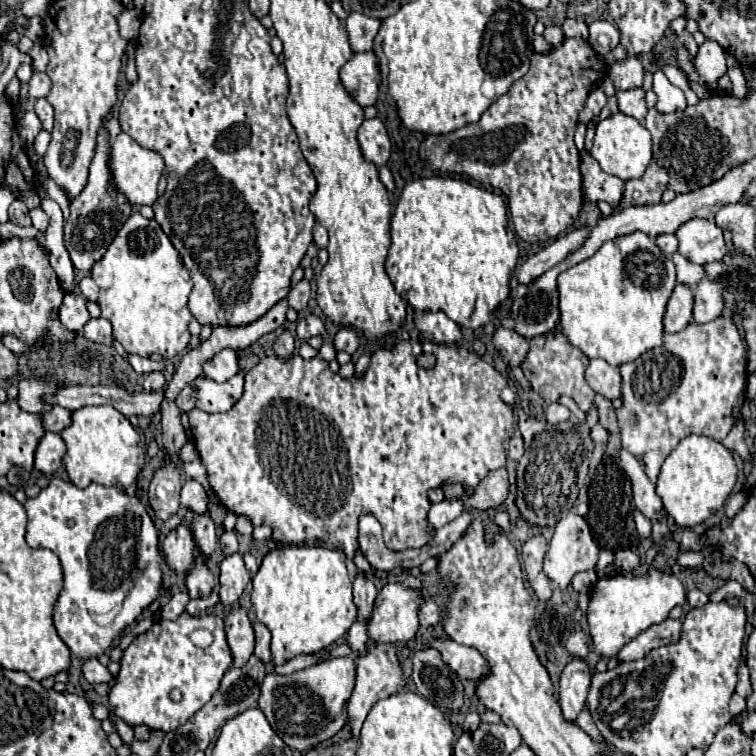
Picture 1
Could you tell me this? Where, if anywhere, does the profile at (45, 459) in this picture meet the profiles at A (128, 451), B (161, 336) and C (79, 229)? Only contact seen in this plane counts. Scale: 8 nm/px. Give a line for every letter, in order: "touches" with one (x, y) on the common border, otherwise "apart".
A: touches (64, 450)
B: apart
C: apart

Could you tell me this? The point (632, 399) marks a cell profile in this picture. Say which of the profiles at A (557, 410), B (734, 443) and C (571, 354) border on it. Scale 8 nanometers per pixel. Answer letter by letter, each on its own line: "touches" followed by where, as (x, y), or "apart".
A: apart
B: touches (730, 429)
C: apart

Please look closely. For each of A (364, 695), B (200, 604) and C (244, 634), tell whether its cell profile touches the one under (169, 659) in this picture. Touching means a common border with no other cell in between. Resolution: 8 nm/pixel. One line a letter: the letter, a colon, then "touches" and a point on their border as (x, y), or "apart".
A: apart
B: touches (196, 614)
C: touches (227, 642)

